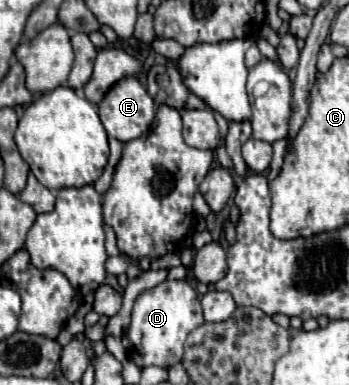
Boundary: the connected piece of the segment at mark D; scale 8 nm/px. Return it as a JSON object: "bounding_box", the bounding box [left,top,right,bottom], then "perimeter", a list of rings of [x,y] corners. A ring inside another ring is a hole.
{"bounding_box":[122,279,204,369],"perimeter":[[[166,279],[160,285],[144,291],[132,309],[132,321],[128,329],[122,333],[122,343],[130,361],[134,361],[140,369],[144,367],[172,367],[180,363],[184,341],[190,331],[204,323],[202,307],[198,293],[186,281]]]}

